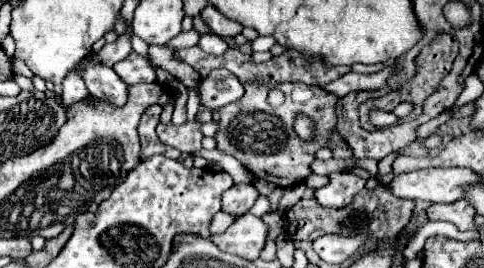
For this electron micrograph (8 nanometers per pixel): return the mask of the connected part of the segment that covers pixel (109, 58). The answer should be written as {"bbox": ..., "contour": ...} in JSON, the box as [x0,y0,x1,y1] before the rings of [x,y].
{"bbox":[89,22,133,66],"contour":[[[127,22],[127,30],[125,30],[125,34],[121,34],[115,42],[105,44],[105,48],[103,48],[101,52],[91,54],[89,58],[93,58],[93,60],[101,60],[101,62],[105,62],[105,64],[109,64],[109,66],[113,66],[113,64],[119,62],[119,60],[125,60],[125,58],[131,54],[131,34],[133,34],[133,30],[131,30],[131,22]]]}

